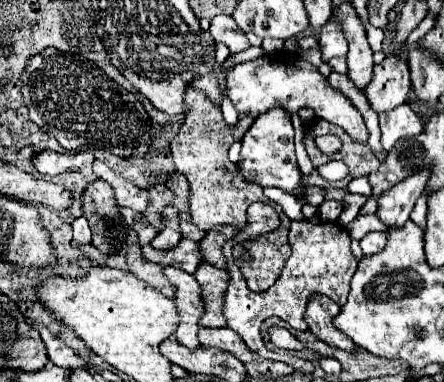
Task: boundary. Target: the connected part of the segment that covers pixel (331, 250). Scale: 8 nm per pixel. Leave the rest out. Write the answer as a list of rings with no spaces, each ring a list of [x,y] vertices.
[[[291,221],[291,229],[289,229],[289,245],[293,249],[291,257],[287,259],[283,273],[279,275],[279,279],[275,281],[275,287],[269,287],[267,291],[255,293],[247,287],[239,267],[235,267],[235,259],[231,255],[231,247],[235,243],[225,241],[223,245],[223,255],[227,259],[227,273],[229,273],[229,285],[227,291],[223,295],[223,317],[227,321],[227,327],[233,329],[251,351],[259,353],[265,359],[275,359],[275,361],[285,361],[297,365],[301,363],[301,359],[289,357],[289,355],[277,355],[273,351],[269,351],[263,345],[263,339],[259,335],[261,323],[265,321],[265,317],[281,317],[283,321],[287,321],[293,329],[307,329],[307,323],[303,319],[303,311],[307,305],[307,297],[311,293],[321,293],[331,297],[337,305],[343,305],[347,301],[349,295],[349,281],[357,269],[357,259],[353,257],[349,245],[351,245],[351,237],[347,233],[347,229],[339,223],[331,223],[331,221],[321,221],[321,223],[311,223],[311,221]]]

